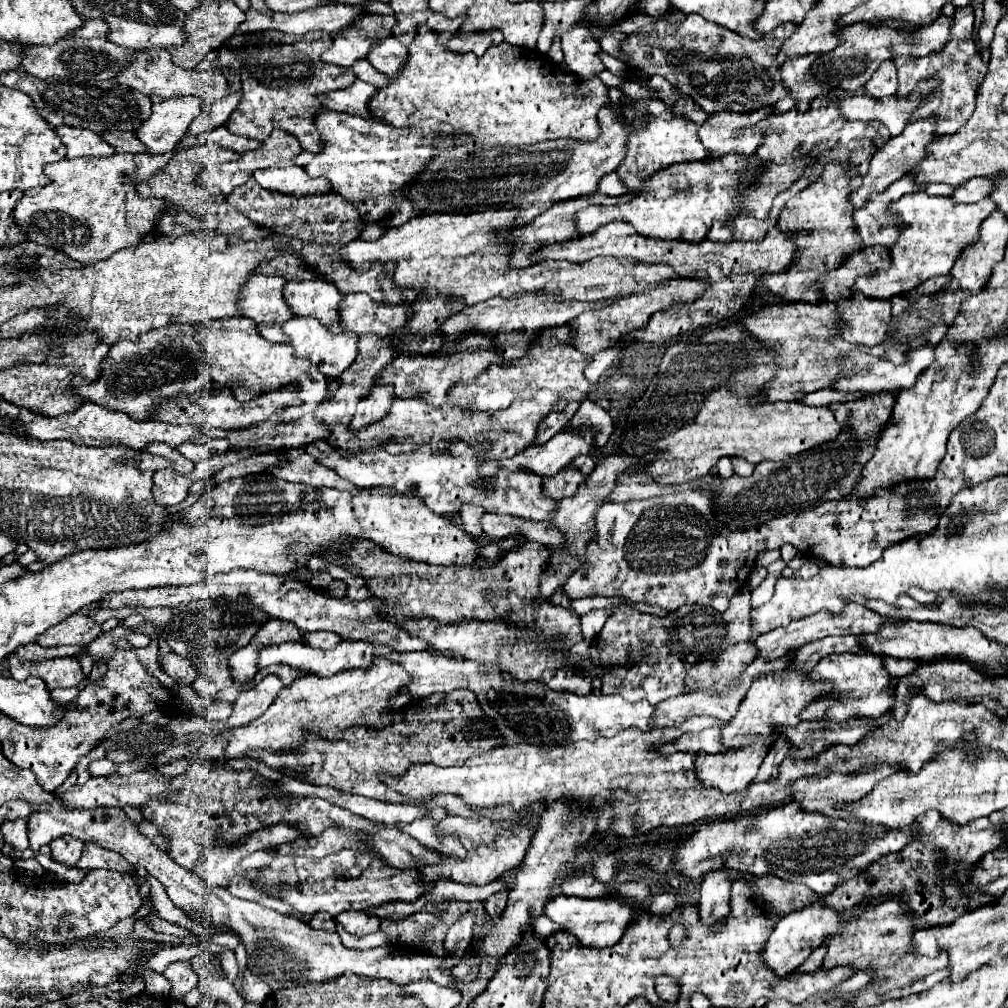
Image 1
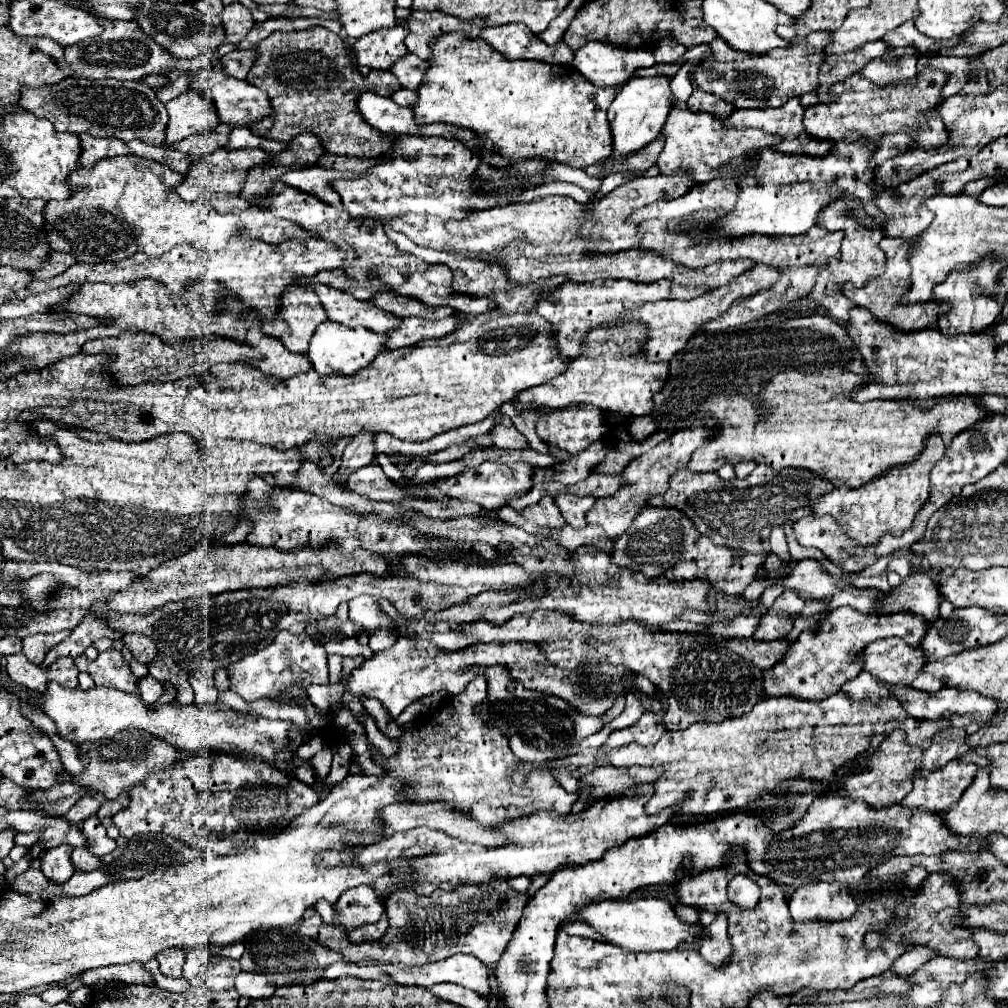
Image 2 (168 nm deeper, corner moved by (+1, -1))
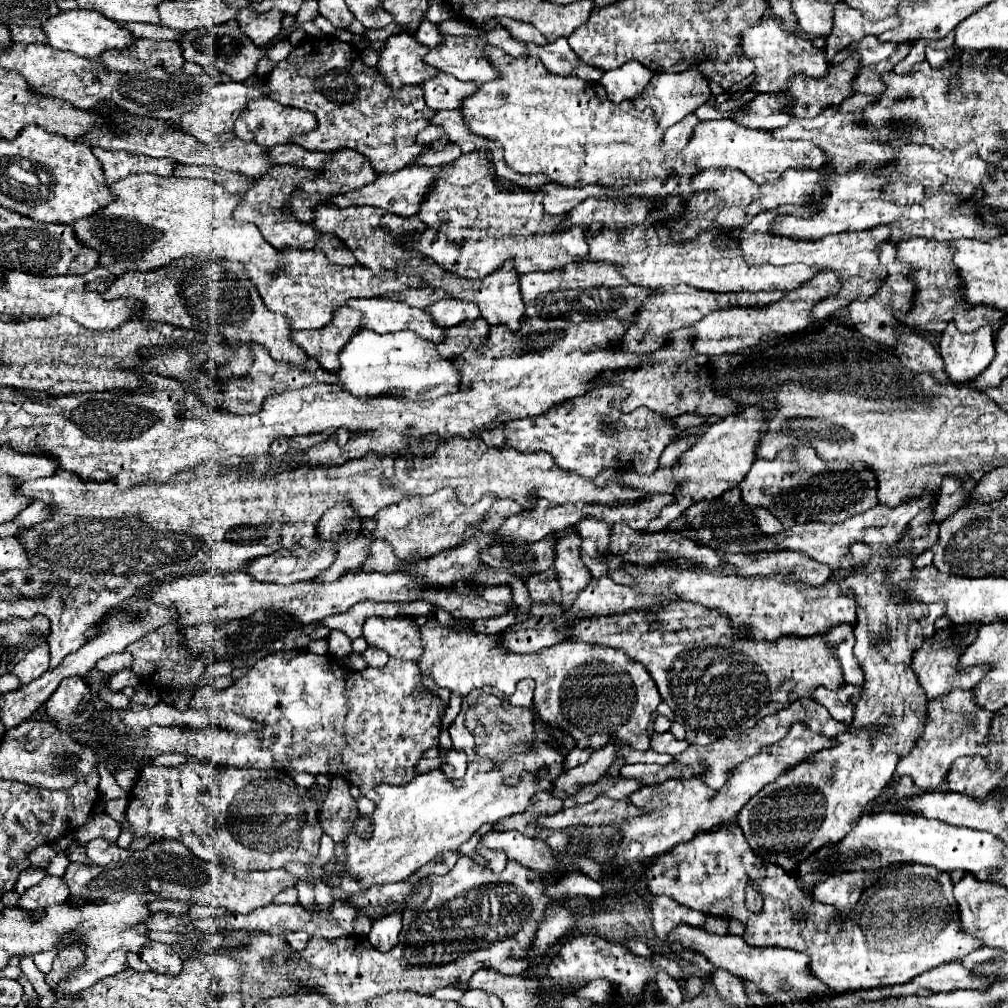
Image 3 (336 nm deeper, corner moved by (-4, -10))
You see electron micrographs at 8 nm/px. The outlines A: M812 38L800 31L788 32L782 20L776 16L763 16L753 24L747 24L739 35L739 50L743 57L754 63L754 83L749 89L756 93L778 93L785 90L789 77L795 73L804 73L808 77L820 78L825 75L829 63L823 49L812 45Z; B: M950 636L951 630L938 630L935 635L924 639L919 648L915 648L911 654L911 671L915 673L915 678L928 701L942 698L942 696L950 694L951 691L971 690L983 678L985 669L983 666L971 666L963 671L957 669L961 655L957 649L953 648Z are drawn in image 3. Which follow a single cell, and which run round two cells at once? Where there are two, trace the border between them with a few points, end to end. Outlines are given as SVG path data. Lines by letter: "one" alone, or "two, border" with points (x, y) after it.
A: one
B: one

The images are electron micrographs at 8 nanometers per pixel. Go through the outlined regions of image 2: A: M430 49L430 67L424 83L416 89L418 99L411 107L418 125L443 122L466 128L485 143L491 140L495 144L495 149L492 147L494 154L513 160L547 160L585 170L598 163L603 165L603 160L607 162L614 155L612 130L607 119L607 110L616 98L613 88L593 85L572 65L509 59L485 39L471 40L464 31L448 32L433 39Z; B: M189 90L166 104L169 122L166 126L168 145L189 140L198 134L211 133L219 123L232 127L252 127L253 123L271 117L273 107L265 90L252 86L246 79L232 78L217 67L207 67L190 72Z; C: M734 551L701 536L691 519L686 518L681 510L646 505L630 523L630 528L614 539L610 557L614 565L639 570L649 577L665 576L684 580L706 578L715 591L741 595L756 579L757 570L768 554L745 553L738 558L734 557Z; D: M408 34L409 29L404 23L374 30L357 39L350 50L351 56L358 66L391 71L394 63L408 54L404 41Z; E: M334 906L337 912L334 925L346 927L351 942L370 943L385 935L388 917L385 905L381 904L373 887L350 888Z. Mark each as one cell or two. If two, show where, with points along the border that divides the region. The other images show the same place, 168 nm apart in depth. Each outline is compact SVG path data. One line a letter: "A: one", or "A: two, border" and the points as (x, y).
A: one
B: two, border (189, 88), (209, 95), (220, 122)
C: one
D: one
E: two, border (384, 913), (372, 922), (347, 928)

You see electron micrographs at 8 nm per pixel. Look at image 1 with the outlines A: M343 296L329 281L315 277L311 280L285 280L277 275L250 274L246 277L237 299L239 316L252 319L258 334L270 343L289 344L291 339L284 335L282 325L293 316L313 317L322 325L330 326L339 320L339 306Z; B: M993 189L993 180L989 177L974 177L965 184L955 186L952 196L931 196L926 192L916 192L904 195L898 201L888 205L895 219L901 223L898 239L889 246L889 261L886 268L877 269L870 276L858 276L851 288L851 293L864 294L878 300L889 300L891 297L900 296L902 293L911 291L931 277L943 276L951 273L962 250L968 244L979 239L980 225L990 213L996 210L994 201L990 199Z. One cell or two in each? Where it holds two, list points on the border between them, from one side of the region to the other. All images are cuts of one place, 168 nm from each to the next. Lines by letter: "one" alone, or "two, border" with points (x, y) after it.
A: two, border (286, 280), (281, 294), (293, 315)
B: two, border (950, 197), (956, 202), (963, 203), (975, 202), (986, 196), (988, 197)

